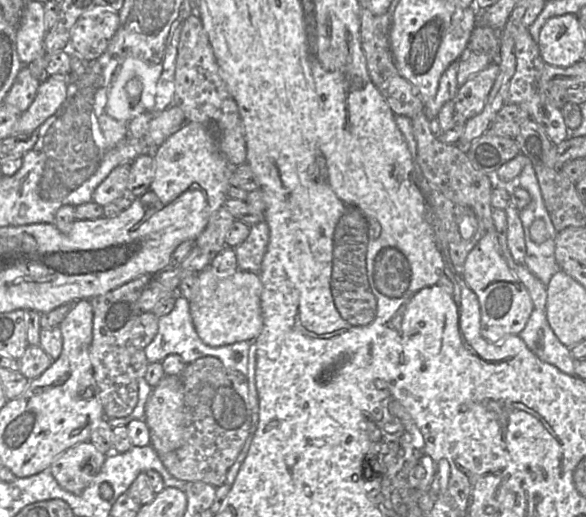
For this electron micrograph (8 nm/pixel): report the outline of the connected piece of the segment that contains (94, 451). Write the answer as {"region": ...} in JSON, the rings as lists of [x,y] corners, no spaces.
{"region":[[[85,441],[59,455],[49,470],[61,488],[72,494],[80,494],[100,472],[105,459],[105,454],[91,442]]]}

